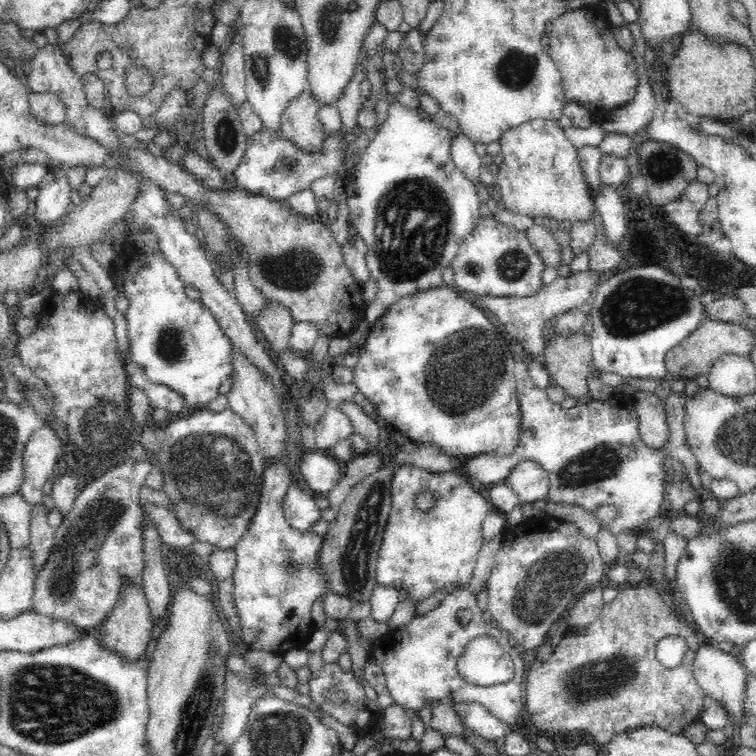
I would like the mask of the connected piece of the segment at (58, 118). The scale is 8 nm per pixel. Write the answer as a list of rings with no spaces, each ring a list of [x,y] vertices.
[[[55,91],[32,92],[29,94],[32,116],[44,124],[61,124],[66,116],[66,103]]]

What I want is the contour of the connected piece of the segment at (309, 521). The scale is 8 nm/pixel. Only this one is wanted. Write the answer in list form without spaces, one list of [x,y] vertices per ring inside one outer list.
[[[292,482],[284,498],[283,515],[288,524],[301,534],[312,532],[311,526],[321,518],[320,509],[311,492],[305,491],[297,483]]]

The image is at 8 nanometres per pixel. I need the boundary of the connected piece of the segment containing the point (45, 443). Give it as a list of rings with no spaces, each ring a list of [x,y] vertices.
[[[44,424],[34,431],[30,440],[26,443],[23,458],[24,480],[20,485],[20,494],[30,506],[38,504],[44,496],[44,484],[48,482],[52,468],[62,456],[62,434],[56,434],[52,424]]]

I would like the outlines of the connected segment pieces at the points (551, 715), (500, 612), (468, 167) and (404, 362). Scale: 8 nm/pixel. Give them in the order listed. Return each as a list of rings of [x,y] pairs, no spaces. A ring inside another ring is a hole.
[[[656,584],[644,588],[625,585],[618,590],[614,600],[604,603],[589,631],[566,635],[546,662],[534,662],[526,678],[526,710],[532,724],[544,732],[584,730],[586,740],[600,746],[617,733],[644,726],[658,726],[680,734],[688,726],[700,722],[705,695],[698,685],[693,665],[703,639],[666,606],[665,598],[665,592]],[[669,636],[680,637],[689,646],[682,662],[674,668],[664,666],[656,659],[656,645]]]
[[[541,515],[528,518],[508,528],[503,534],[501,546],[495,555],[495,564],[487,579],[487,610],[496,620],[495,624],[516,640],[514,645],[522,644],[528,650],[538,648],[546,642],[548,630],[558,620],[558,616],[570,606],[570,602],[576,596],[580,597],[586,589],[602,582],[606,568],[596,539],[587,536],[578,525]]]
[[[454,135],[451,144],[452,158],[464,177],[472,183],[480,183],[481,157],[474,149],[474,142],[468,136]]]
[[[436,287],[434,290],[418,291],[412,295],[402,297],[386,312],[378,321],[371,325],[371,329],[359,349],[358,362],[353,366],[353,383],[358,392],[374,404],[375,411],[386,420],[387,429],[395,429],[406,434],[410,441],[427,441],[442,448],[444,453],[454,457],[479,456],[488,454],[512,454],[513,446],[517,444],[520,429],[520,403],[518,402],[515,379],[515,366],[512,352],[508,348],[508,342],[504,336],[490,324],[490,320],[480,312],[476,306],[472,306],[464,296],[454,292],[452,288]]]

